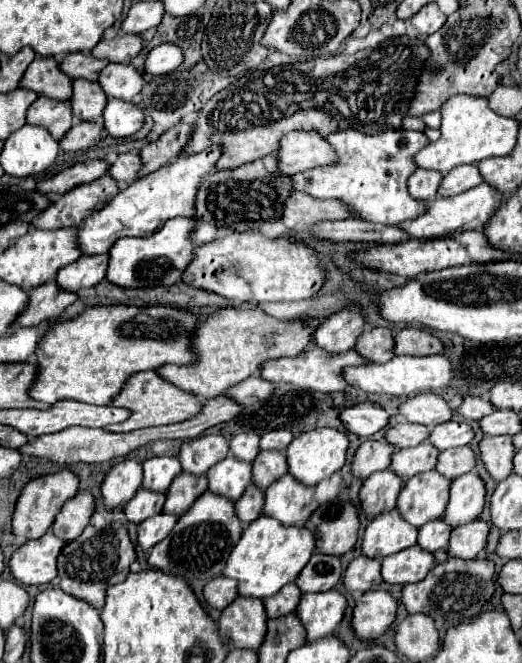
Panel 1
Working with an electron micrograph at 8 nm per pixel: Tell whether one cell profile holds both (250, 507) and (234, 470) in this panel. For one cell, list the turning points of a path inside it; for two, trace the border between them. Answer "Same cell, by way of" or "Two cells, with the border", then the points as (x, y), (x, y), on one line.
Two cells, with the border (234, 502), (238, 501), (241, 498), (241, 495), (243, 495), (243, 493), (245, 492), (245, 489), (248, 487), (248, 484), (252, 482)

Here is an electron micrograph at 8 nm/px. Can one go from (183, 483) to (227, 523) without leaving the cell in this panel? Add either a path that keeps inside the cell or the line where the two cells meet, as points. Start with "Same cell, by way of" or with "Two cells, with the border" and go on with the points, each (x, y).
Two cells, with the border (178, 518), (181, 515), (183, 515), (183, 513), (188, 512), (188, 510), (191, 508), (191, 505), (193, 505), (193, 503), (206, 490), (208, 490)

